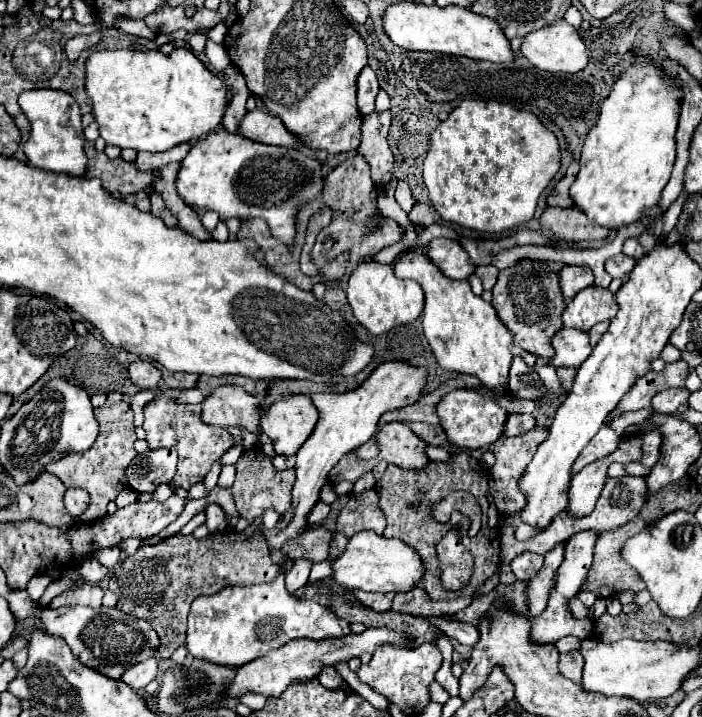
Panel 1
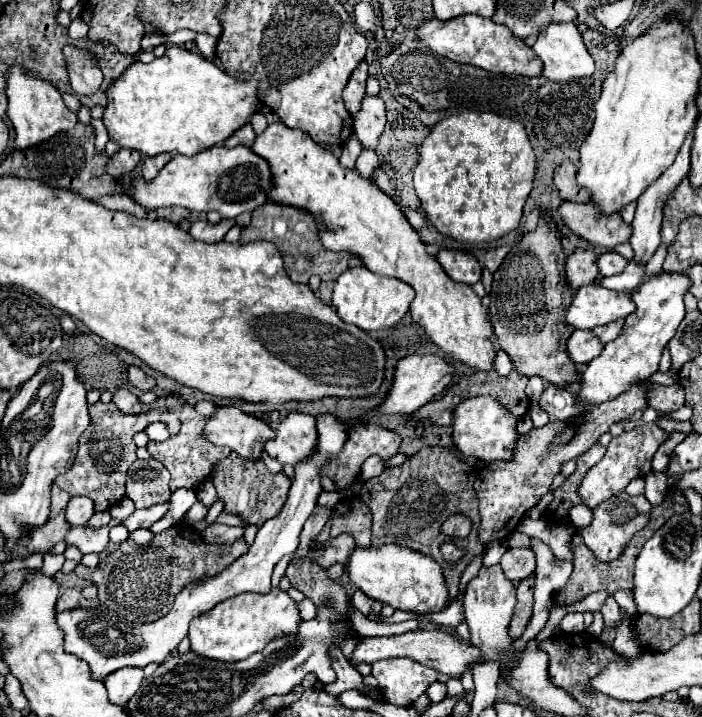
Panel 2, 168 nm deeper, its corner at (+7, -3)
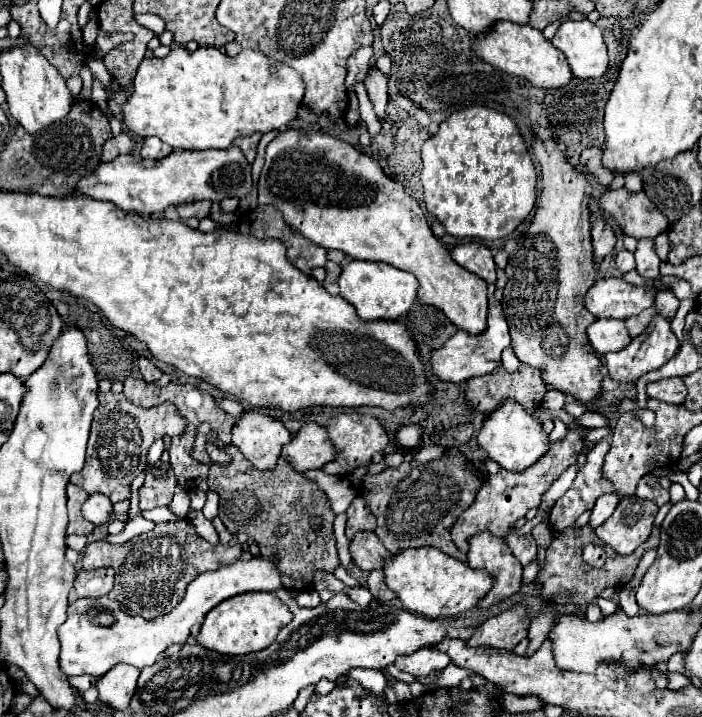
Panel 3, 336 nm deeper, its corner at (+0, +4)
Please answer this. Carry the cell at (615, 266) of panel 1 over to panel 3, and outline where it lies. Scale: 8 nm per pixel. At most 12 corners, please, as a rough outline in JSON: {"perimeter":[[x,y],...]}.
{"perimeter":[[621,250],[615,254],[615,266],[621,272],[635,268],[633,252]]}

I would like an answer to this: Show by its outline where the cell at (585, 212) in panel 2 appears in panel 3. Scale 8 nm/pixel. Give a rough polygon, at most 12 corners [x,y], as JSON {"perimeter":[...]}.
{"perimeter":[[607,190],[599,206],[637,240],[669,228],[643,192]]}

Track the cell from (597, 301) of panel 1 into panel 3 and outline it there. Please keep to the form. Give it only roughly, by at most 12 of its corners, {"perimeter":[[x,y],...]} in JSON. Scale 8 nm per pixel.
{"perimeter":[[601,278],[585,308],[595,318],[625,320],[655,300],[655,288]]}

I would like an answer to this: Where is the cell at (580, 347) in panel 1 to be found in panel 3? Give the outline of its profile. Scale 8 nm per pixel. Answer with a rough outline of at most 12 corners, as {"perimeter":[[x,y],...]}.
{"perimeter":[[595,320],[587,328],[593,350],[617,352],[631,340],[623,320]]}

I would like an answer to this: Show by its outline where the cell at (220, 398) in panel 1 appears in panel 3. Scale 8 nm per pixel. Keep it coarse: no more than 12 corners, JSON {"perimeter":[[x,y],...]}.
{"perimeter":[[253,410],[231,430],[233,444],[259,470],[273,468],[291,440],[279,420]]}

